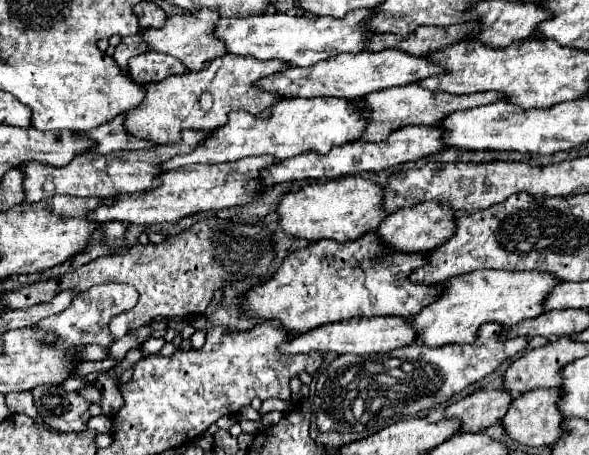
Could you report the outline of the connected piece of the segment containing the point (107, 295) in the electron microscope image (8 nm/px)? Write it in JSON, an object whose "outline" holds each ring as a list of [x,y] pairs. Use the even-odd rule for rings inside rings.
{"outline":[[[104,284],[104,286],[94,286],[82,294],[78,294],[72,302],[70,308],[66,308],[62,314],[56,314],[56,316],[50,316],[50,318],[44,318],[42,322],[38,322],[38,326],[34,328],[40,328],[46,332],[46,342],[52,342],[54,336],[52,332],[58,334],[58,346],[62,348],[68,348],[68,346],[80,346],[80,344],[98,344],[98,346],[104,346],[104,348],[110,348],[114,338],[108,330],[108,322],[126,312],[126,310],[132,310],[138,302],[138,290],[134,290],[134,286],[126,286],[126,284]]]}

